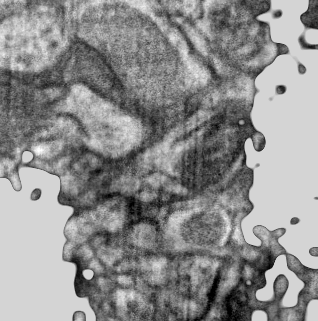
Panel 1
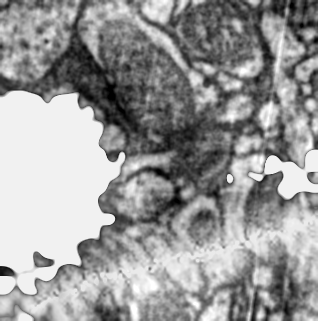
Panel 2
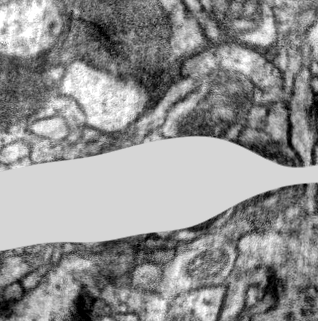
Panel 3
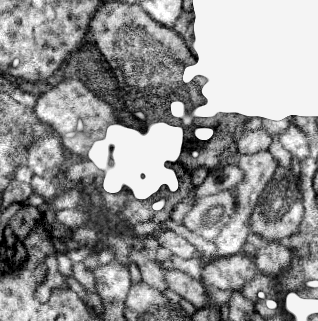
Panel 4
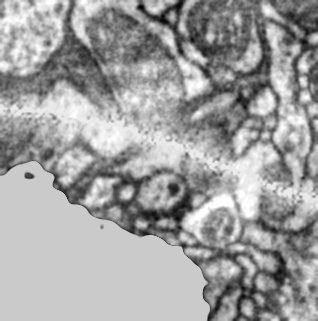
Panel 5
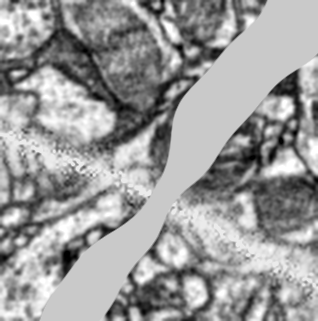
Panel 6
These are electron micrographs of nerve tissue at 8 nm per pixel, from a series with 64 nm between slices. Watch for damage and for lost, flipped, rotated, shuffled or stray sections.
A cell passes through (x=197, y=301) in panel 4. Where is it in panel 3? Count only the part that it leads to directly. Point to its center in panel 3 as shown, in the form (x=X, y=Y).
(x=153, y=312)

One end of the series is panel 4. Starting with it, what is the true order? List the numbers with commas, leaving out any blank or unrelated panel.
4, 2, 5, 6, 1, 3

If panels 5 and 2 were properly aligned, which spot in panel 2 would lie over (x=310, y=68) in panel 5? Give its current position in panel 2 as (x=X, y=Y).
(x=313, y=74)

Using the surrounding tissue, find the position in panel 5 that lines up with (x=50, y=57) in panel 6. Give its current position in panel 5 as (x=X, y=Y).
(x=63, y=69)

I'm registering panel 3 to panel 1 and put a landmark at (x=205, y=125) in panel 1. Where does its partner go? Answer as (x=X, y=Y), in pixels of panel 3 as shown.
(x=200, y=88)

